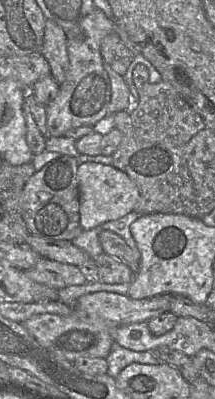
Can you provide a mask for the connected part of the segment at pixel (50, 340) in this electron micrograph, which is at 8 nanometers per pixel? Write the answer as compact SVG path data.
M96 292L96 293L90 293L90 294L85 294L80 296L76 302L71 306L71 313L67 316L60 316L56 314L40 314L36 316L30 317L28 320L26 320L23 324L26 329L29 331L29 333L38 341L38 343L43 346L45 349L50 351L52 354L56 355L59 358L65 358L71 362L75 362L79 358L94 358L94 357L99 357L99 358L107 358L109 355L109 352L112 348L112 345L114 343L114 330L120 326L123 325L129 325L129 324L134 324L134 323L140 323L140 322L147 322L150 319L157 317L165 312L170 311L170 305L171 305L171 298L176 294L162 294L162 295L157 295L154 297L150 298L145 298L141 300L135 300L128 295L120 295L112 292Z

